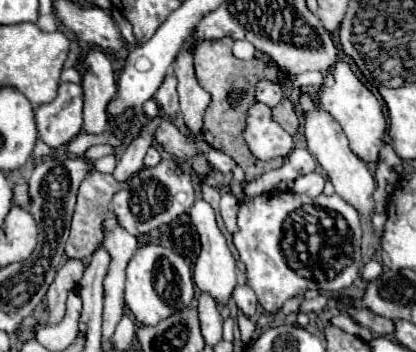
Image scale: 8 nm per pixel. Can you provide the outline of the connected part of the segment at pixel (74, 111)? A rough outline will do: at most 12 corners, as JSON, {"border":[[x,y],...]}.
{"border":[[61,83],[35,109],[39,137],[53,149],[83,125],[83,89]]}

